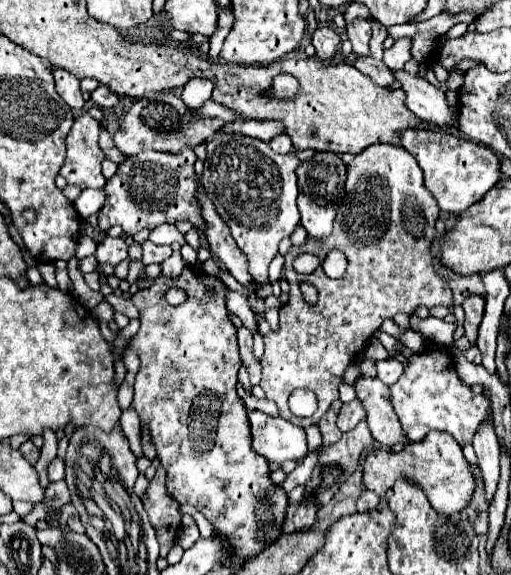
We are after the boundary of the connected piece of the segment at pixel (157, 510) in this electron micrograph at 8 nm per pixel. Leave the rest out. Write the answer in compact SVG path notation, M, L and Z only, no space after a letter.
M157 469L155 477L149 481L143 495L143 507L157 531L157 541L161 545L159 555L167 557L169 549L175 545L177 529L181 527L181 505L169 497L165 489L165 469Z

